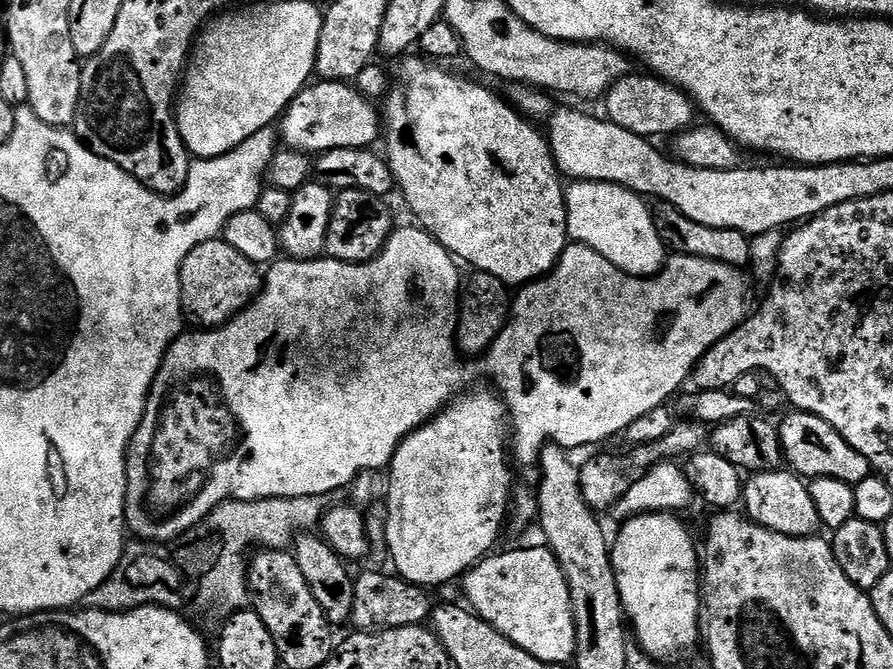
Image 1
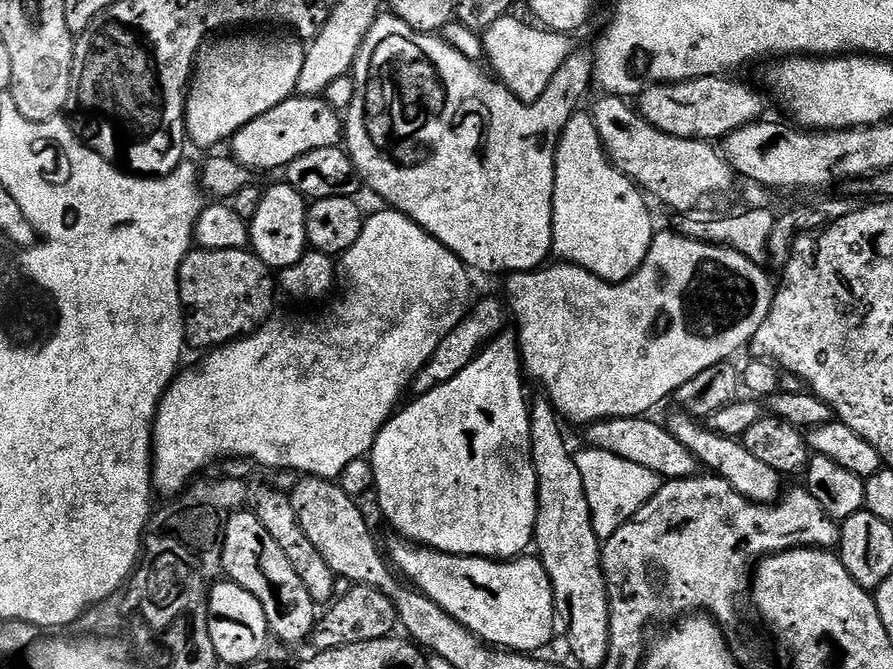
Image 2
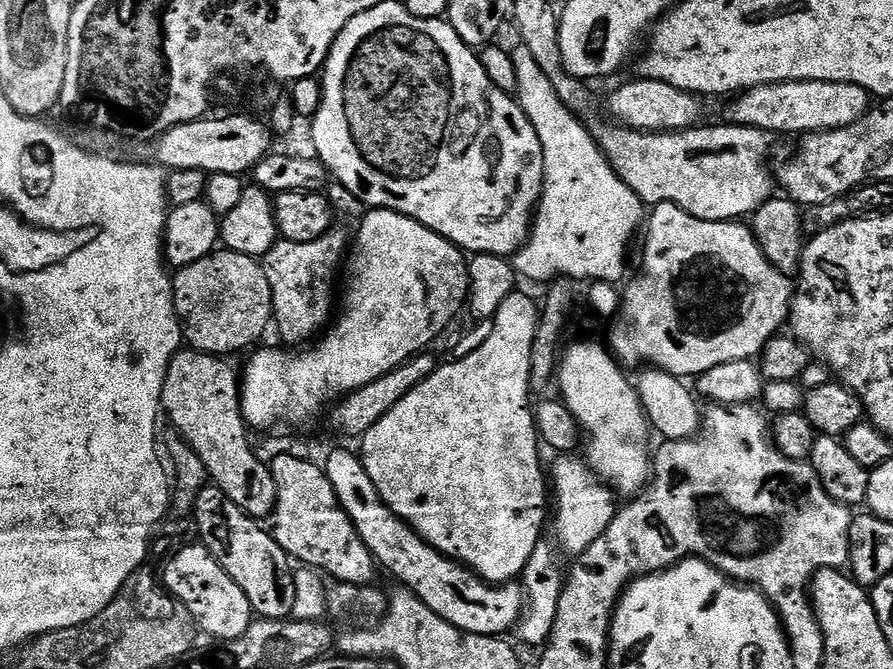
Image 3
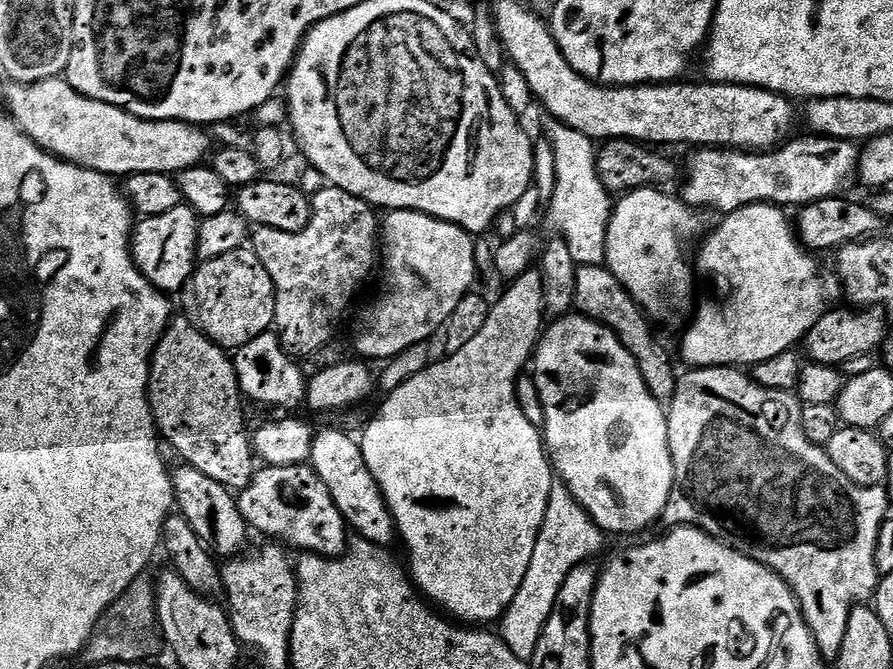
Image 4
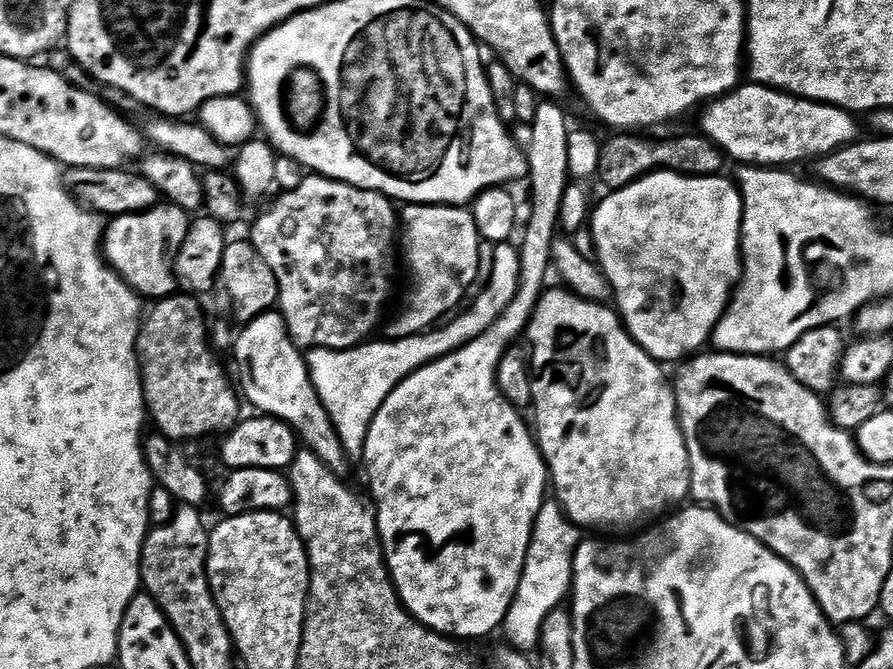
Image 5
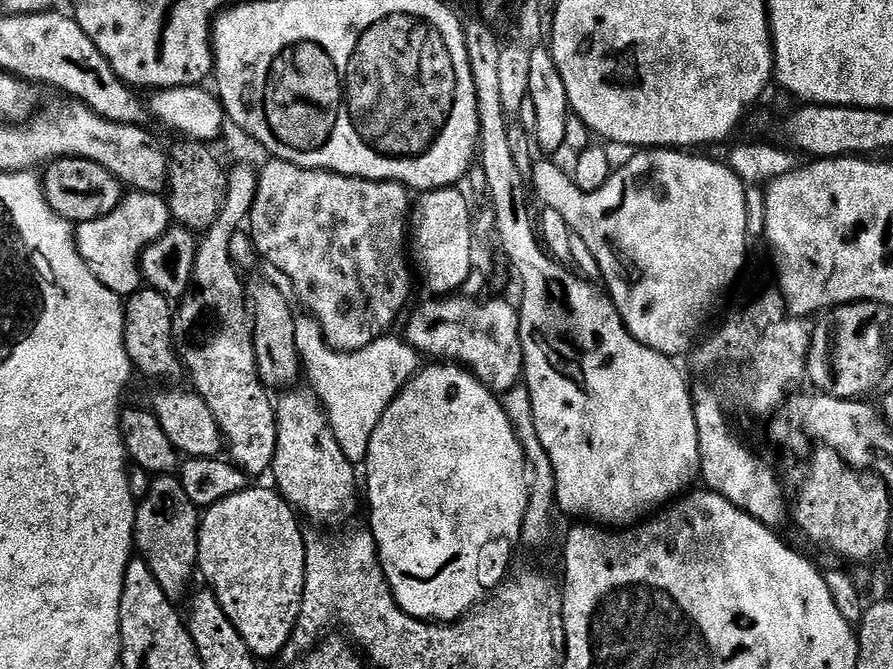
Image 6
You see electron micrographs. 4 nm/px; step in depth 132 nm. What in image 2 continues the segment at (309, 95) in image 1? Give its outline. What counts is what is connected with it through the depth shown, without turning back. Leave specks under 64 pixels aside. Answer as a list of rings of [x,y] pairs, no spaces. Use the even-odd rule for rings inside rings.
[[[293,95],[291,98],[283,100],[278,106],[274,106],[274,110],[266,110],[266,114],[262,114],[258,118],[254,118],[254,122],[246,122],[246,126],[242,126],[242,130],[238,130],[230,141],[232,147],[231,155],[243,164],[249,170],[257,170],[268,172],[271,168],[287,169],[296,159],[302,158],[304,155],[310,154],[312,151],[322,150],[323,147],[335,148],[340,144],[340,128],[342,132],[342,120],[338,117],[337,109],[324,98],[317,96]]]

